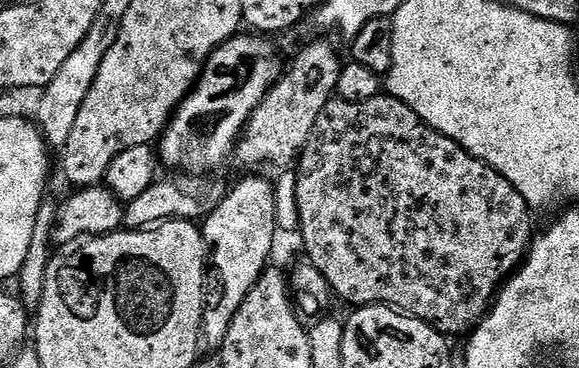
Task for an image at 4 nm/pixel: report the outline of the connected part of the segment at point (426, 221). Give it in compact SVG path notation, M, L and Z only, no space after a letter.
M380 93L374 99L353 103L332 97L320 109L306 147L297 160L298 180L294 183L294 203L298 206L298 227L302 230L302 243L306 246L305 258L328 281L331 292L355 308L381 305L424 321L447 337L465 336L478 326L482 316L490 310L501 286L525 259L532 242L530 218L532 212L524 197L512 187L499 171L493 171L487 163L474 159L456 141L433 131L408 105L404 105L389 93Z

